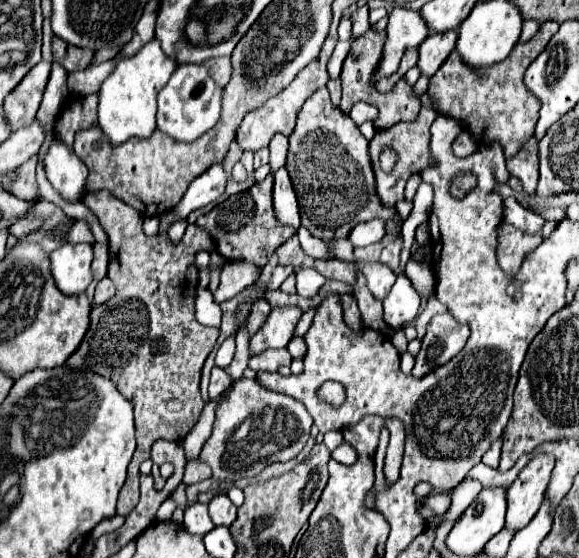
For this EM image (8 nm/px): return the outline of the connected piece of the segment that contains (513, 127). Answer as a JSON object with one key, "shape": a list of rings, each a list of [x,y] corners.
{"shape":[[[555,21],[543,23],[531,41],[517,45],[517,49],[513,49],[505,61],[489,65],[489,69],[473,69],[461,61],[457,51],[453,51],[429,83],[429,93],[437,99],[441,113],[461,121],[461,125],[477,141],[501,143],[505,157],[513,157],[513,153],[517,153],[517,149],[521,149],[521,145],[533,135],[541,109],[541,101],[525,87],[523,75],[535,57],[545,49],[549,39],[557,33],[557,29],[559,23]]]}

